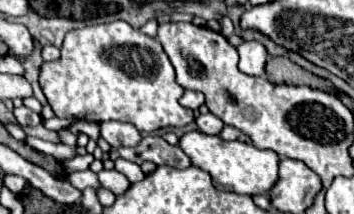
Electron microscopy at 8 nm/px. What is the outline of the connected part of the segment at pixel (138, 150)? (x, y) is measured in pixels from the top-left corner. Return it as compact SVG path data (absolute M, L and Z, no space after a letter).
M145 136L141 144L135 148L115 148L111 152L111 160L117 158L125 158L135 164L143 164L149 160L157 166L173 166L173 168L187 168L191 164L189 156L179 146L167 144L161 136Z

